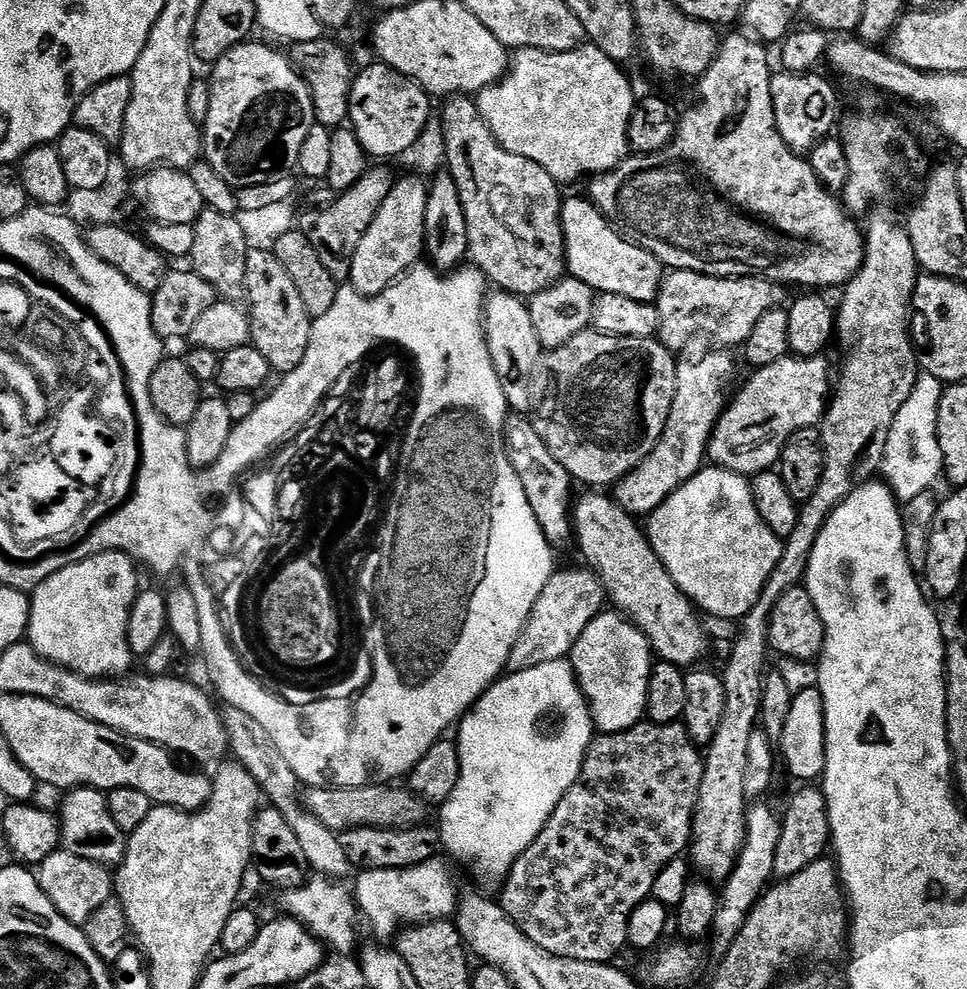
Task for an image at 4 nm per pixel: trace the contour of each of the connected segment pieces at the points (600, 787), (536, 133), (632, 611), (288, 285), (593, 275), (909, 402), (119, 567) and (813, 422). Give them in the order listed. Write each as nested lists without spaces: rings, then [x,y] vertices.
[[[641,722],[635,724],[630,730],[625,732],[610,732],[600,734],[588,745],[588,750],[584,754],[584,765],[580,771],[580,779],[558,802],[554,814],[546,822],[546,826],[538,834],[534,843],[522,853],[514,862],[514,866],[508,871],[506,879],[503,881],[504,893],[498,896],[498,903],[506,910],[506,914],[534,942],[534,946],[542,946],[550,954],[558,954],[558,958],[574,958],[578,962],[598,962],[607,964],[615,961],[616,955],[628,944],[628,927],[630,918],[634,914],[636,907],[652,895],[652,887],[658,878],[658,874],[669,864],[677,859],[680,852],[689,847],[692,840],[692,819],[696,813],[696,803],[700,797],[700,787],[702,786],[702,774],[704,773],[704,756],[701,749],[692,741],[688,731],[684,729],[683,723],[674,724],[653,724],[651,722]]]
[[[591,42],[569,52],[518,48],[511,57],[508,71],[495,84],[482,89],[475,101],[486,126],[503,148],[530,158],[530,162],[538,162],[557,184],[567,186],[583,176],[591,178],[614,170],[630,155],[628,123],[638,96],[632,93],[632,84],[620,68],[623,67],[617,61],[602,54]]]
[[[592,490],[589,493],[589,496],[584,496],[581,500],[579,497],[574,504],[574,540],[577,545],[580,543],[581,554],[589,560],[585,561],[591,565],[596,575],[603,581],[607,599],[611,603],[613,600],[617,604],[613,605],[633,624],[642,629],[648,641],[652,643],[653,653],[660,660],[681,666],[699,665],[703,661],[700,659],[703,658],[704,651],[710,645],[710,639],[704,632],[701,617],[692,601],[676,585],[674,578],[670,578],[666,566],[652,549],[652,543],[648,541],[645,529],[641,525],[640,528],[636,525],[639,524],[637,517],[622,510],[622,506],[616,503],[611,495],[600,490]]]
[[[254,248],[246,258],[246,308],[252,322],[252,347],[262,350],[273,373],[294,371],[306,358],[306,348],[312,337],[314,317],[308,313],[298,294],[298,286],[286,274],[286,266],[278,262],[275,251]]]
[[[583,195],[572,196],[560,205],[560,221],[566,246],[566,272],[573,280],[586,282],[599,294],[622,294],[634,302],[653,303],[659,297],[666,275],[665,265],[648,248],[633,242]]]
[[[926,370],[921,371],[910,398],[906,398],[906,406],[898,410],[898,418],[894,418],[894,426],[890,426],[882,476],[897,501],[915,498],[931,489],[936,479],[941,479],[944,463],[942,446],[938,446],[938,406],[945,387],[944,381],[934,378]]]
[[[103,552],[50,574],[50,578],[43,580],[31,593],[27,643],[47,660],[91,680],[123,677],[134,663],[128,641],[128,623],[136,594],[142,588],[136,568],[137,561],[125,552]]]
[[[821,354],[818,356],[794,356],[787,355],[780,359],[778,362],[770,362],[770,366],[765,368],[755,369],[751,374],[748,382],[745,384],[744,389],[737,394],[736,397],[731,397],[730,403],[724,409],[724,415],[720,417],[720,421],[716,424],[716,429],[712,432],[712,440],[708,443],[707,459],[711,461],[717,468],[725,468],[731,472],[736,472],[739,476],[747,476],[749,478],[757,476],[760,472],[767,472],[775,469],[780,462],[780,455],[786,446],[786,442],[790,439],[799,428],[814,428],[819,425],[820,421],[824,419],[825,412],[828,411],[830,397],[834,391],[834,368],[828,365],[827,355]]]

